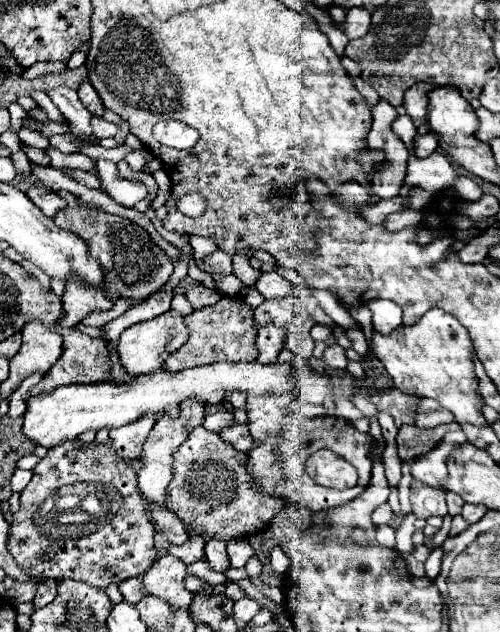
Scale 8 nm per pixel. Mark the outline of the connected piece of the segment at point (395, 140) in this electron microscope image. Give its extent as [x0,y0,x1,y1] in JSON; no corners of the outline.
[367,100,409,200]

